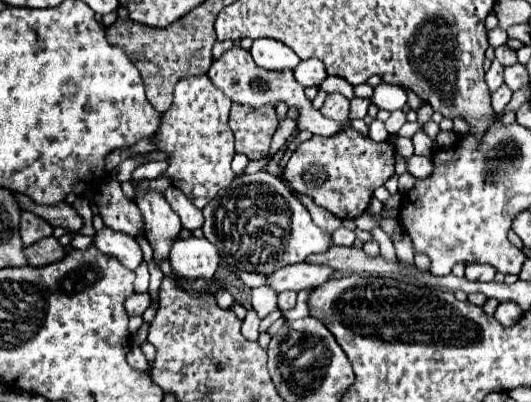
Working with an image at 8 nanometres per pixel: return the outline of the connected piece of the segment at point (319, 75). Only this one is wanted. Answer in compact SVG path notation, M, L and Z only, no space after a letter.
M301 60L297 64L297 68L293 70L295 74L295 80L301 84L301 86L319 86L325 78L327 78L327 72L325 72L325 66L321 64L321 60Z

